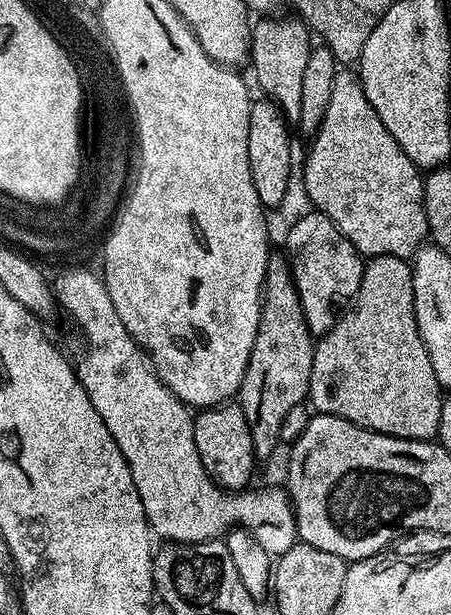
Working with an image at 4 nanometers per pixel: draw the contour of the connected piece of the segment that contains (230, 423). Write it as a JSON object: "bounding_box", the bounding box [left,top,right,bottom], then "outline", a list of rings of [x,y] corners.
{"bounding_box":[194,402,256,493],"outline":[[[237,402],[219,403],[217,407],[199,410],[194,415],[194,451],[200,453],[202,467],[219,487],[233,493],[251,486],[256,456],[248,417]]]}

